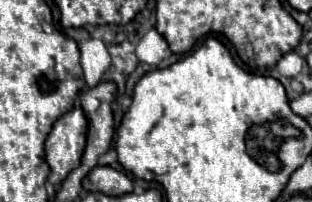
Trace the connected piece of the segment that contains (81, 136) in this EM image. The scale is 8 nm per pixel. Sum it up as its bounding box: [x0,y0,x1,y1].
[46,106,88,184]

